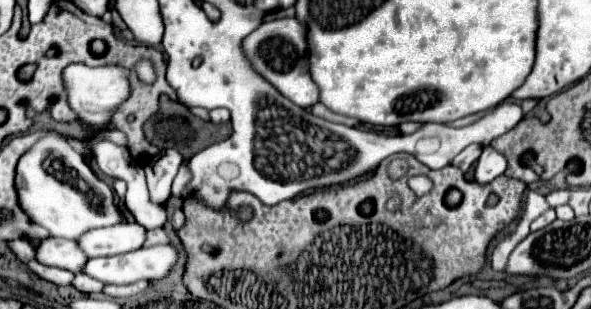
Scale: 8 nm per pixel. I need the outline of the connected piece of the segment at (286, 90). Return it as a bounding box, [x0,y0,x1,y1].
[244,18,318,108]

